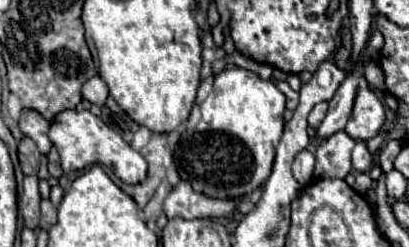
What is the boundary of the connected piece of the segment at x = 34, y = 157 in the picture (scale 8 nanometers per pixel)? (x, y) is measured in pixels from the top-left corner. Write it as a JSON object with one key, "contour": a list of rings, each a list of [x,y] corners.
{"contour":[[[23,138],[19,142],[19,164],[23,174],[37,174],[39,158],[41,158],[41,152],[37,150],[35,142],[31,138]]]}

